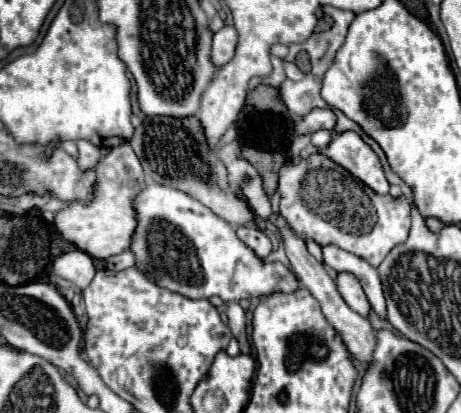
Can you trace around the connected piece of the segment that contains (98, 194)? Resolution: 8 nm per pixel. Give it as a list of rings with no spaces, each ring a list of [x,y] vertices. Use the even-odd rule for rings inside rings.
[[[122,143],[100,159],[96,167],[92,201],[68,201],[54,215],[52,225],[62,239],[70,241],[94,259],[108,259],[110,255],[118,255],[120,251],[128,249],[128,239],[132,239],[132,231],[136,229],[136,211],[132,211],[132,195],[136,195],[142,185],[144,171],[140,167],[140,161],[136,159],[132,147],[128,143]]]

